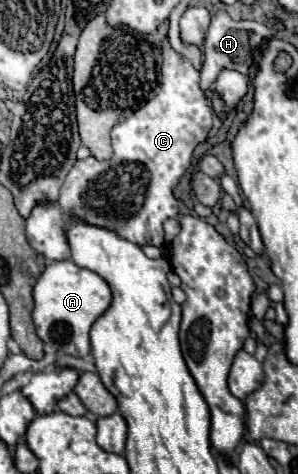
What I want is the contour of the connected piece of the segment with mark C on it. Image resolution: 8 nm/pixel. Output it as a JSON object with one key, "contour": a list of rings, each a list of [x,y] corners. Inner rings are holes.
{"contour":[[[163,42],[161,50],[161,92],[133,116],[113,126],[111,160],[77,160],[59,192],[59,204],[67,216],[113,230],[137,246],[151,244],[157,248],[165,242],[163,222],[179,216],[173,188],[185,176],[195,146],[207,138],[213,124],[213,108],[199,88],[199,72],[169,42]]]}

